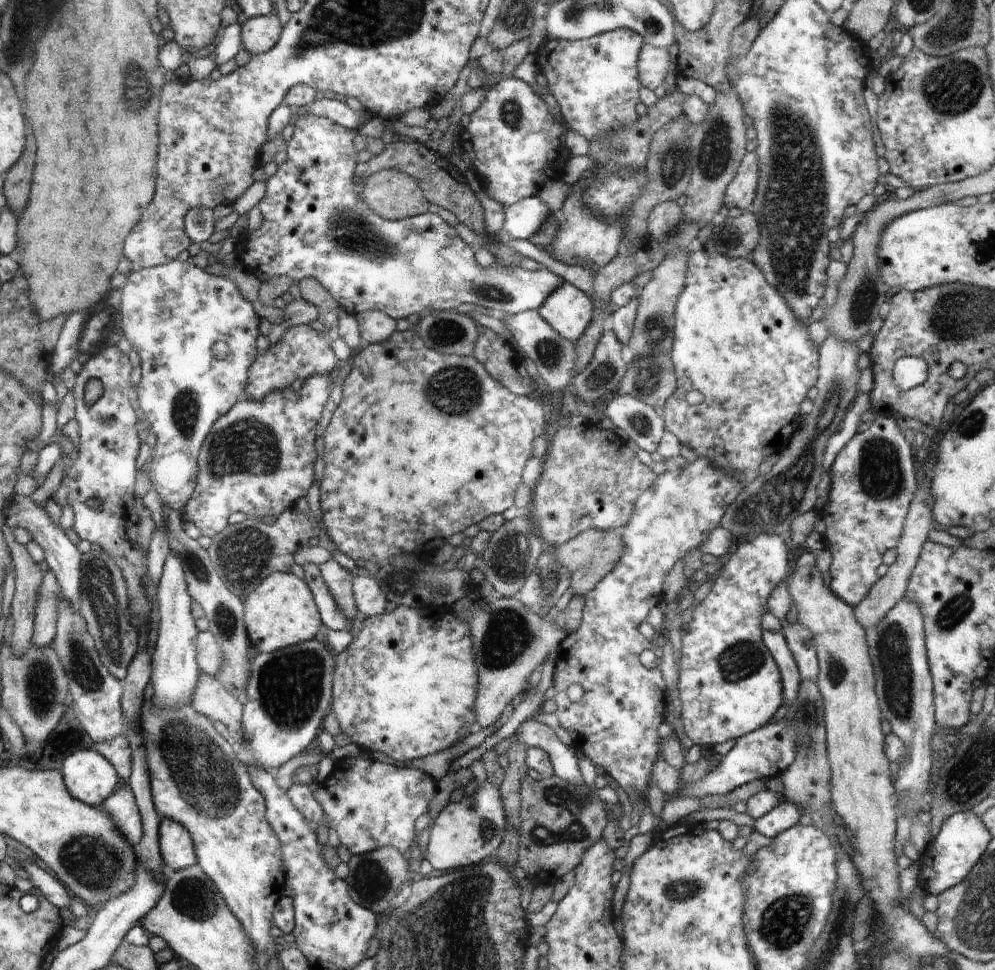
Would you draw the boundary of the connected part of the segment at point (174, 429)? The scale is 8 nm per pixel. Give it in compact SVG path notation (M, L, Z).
M177 259L174 262L164 263L164 266L142 267L132 270L127 276L126 285L121 288L122 302L119 306L118 324L119 334L126 337L130 346L141 358L141 379L137 384L138 407L142 408L146 414L146 422L151 425L151 455L152 461L148 464L149 475L153 488L160 495L165 509L178 511L183 505L186 506L191 498L197 483L198 455L206 436L210 432L212 425L223 414L228 413L243 398L245 387L248 386L249 371L256 358L256 338L258 338L258 316L248 298L244 300L244 294L241 293L240 286L236 284L228 275L213 275L203 271L195 264L187 261L180 262Z

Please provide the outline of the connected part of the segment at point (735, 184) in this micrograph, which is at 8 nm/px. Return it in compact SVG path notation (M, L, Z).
M746 152L740 161L736 176L732 179L732 182L727 186L724 204L730 208L742 208L742 210L748 210L755 200L755 194L759 188L759 157L755 153Z

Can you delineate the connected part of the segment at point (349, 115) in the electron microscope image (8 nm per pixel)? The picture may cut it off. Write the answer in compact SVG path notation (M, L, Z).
M336 98L315 100L307 111L319 117L329 118L332 122L341 124L344 128L356 129L358 124L370 120L368 112L354 111L347 103Z

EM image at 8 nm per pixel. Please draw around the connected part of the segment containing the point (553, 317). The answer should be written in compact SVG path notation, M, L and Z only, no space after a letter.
M564 280L536 311L561 337L575 342L594 320L595 309L584 291Z

